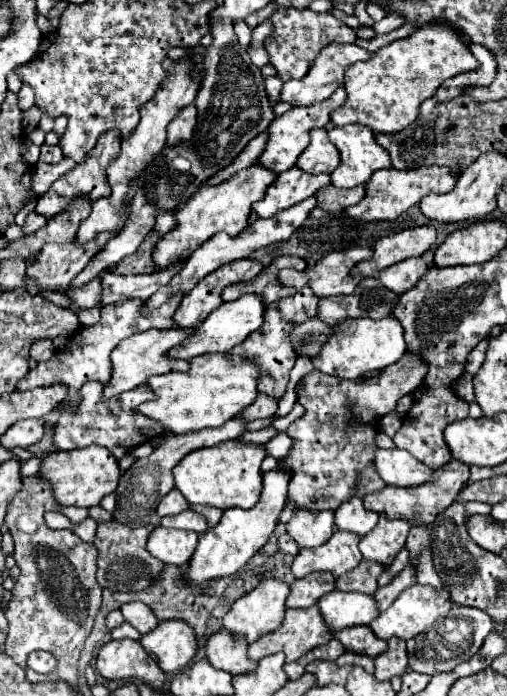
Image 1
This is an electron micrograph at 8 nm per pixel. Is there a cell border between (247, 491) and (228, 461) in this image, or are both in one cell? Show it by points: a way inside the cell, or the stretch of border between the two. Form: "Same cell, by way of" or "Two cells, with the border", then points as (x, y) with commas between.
Same cell, by way of (243, 488)

